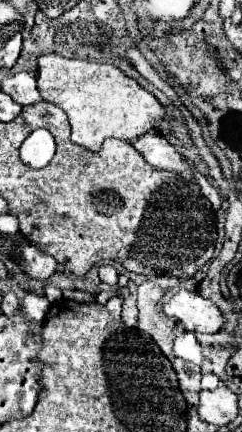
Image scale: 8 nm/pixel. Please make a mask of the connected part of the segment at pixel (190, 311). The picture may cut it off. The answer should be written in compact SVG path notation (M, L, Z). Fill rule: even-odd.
M180 289L162 305L164 315L176 319L186 331L196 331L196 333L216 333L222 329L224 317L220 309L200 297L196 291Z

